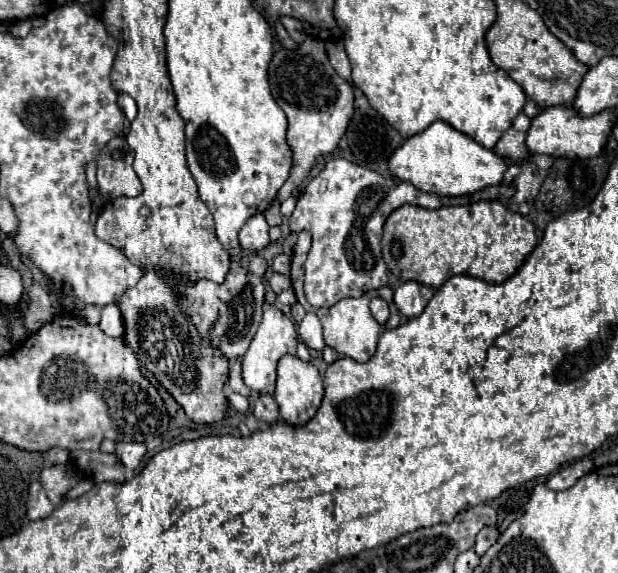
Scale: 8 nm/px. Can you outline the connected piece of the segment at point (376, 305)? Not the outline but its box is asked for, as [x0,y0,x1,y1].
[371,298,389,324]

